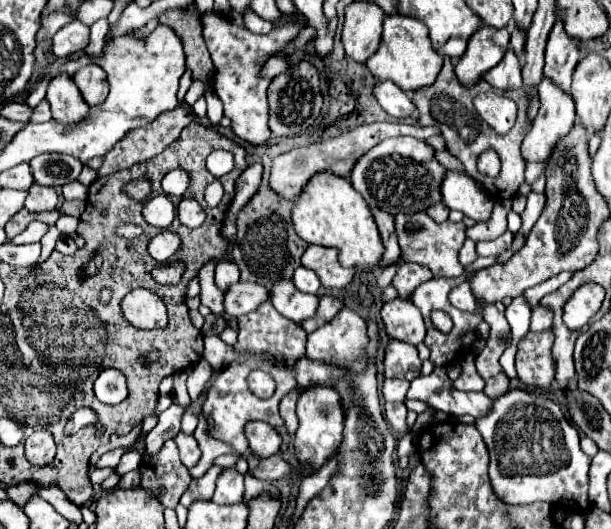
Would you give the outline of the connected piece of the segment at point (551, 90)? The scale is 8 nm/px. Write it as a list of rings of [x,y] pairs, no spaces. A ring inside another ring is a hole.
[[[545,77],[539,83],[539,99],[539,113],[521,145],[525,161],[547,161],[557,141],[567,135],[575,123],[575,103],[571,95]]]

